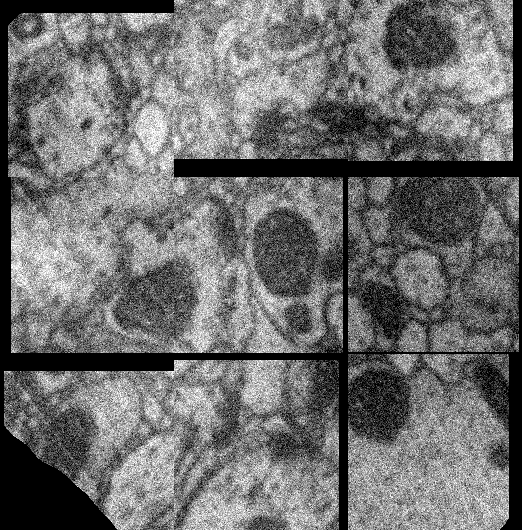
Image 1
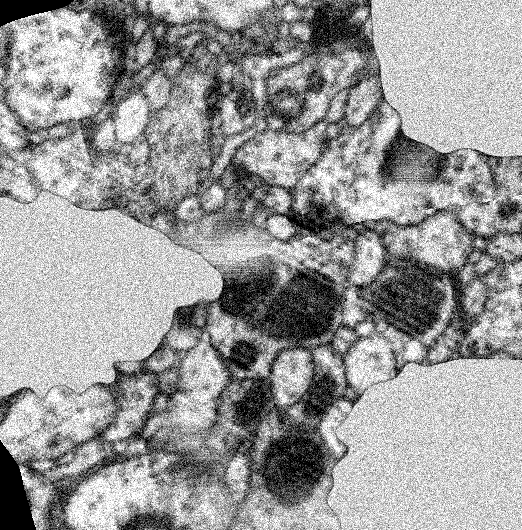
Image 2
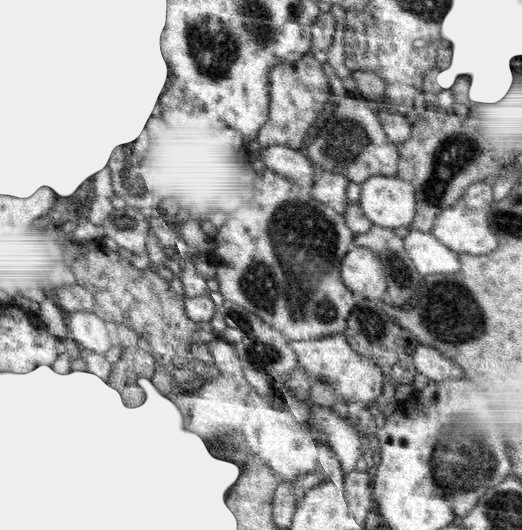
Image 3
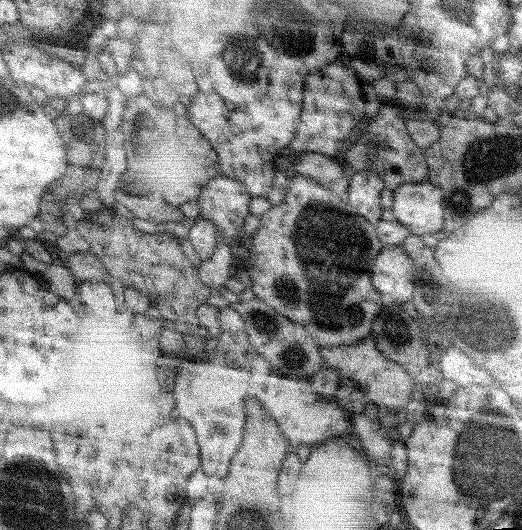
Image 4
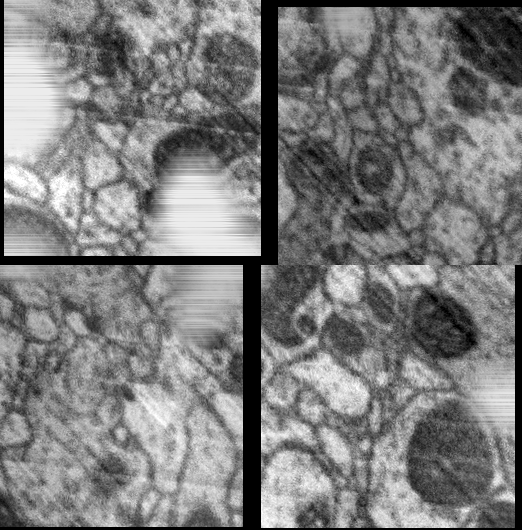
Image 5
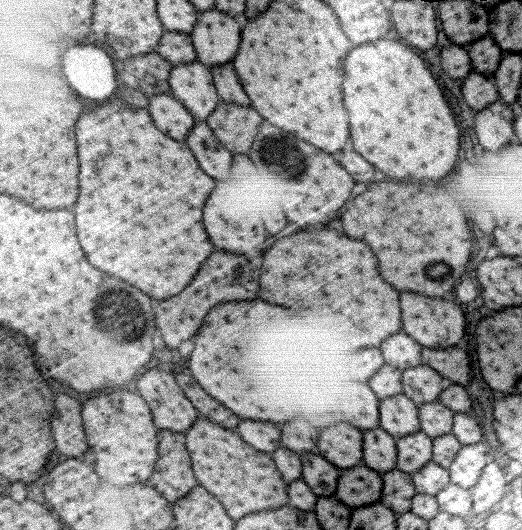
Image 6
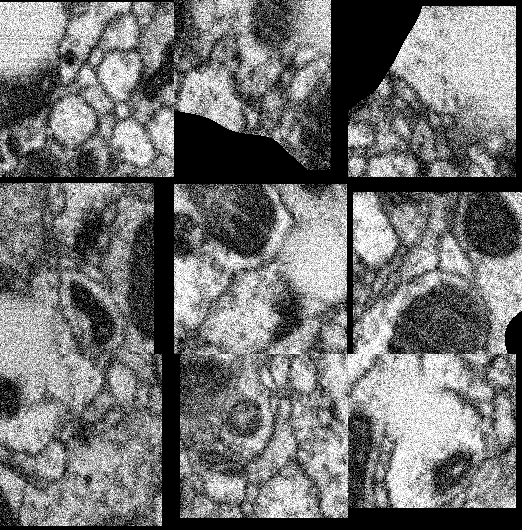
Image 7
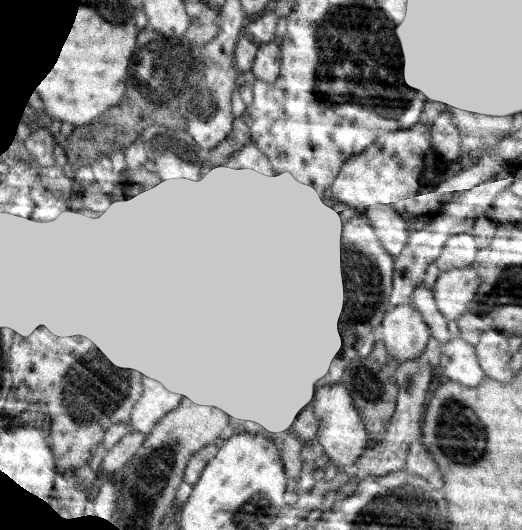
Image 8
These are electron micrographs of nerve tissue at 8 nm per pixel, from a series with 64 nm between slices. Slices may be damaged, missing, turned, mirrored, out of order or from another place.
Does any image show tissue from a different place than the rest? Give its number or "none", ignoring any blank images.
6

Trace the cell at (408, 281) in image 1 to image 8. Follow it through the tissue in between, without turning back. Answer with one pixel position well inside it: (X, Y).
(453, 291)

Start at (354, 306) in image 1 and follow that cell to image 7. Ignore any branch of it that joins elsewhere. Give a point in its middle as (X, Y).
(72, 121)

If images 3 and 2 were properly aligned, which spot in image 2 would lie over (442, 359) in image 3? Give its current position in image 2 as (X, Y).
(249, 481)

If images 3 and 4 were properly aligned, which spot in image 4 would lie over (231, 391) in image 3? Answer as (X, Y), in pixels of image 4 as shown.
(237, 358)

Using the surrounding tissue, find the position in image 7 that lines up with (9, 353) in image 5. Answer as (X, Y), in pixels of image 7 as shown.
(79, 390)

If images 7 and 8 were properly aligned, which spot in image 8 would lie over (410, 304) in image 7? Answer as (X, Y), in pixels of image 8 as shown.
(368, 502)

